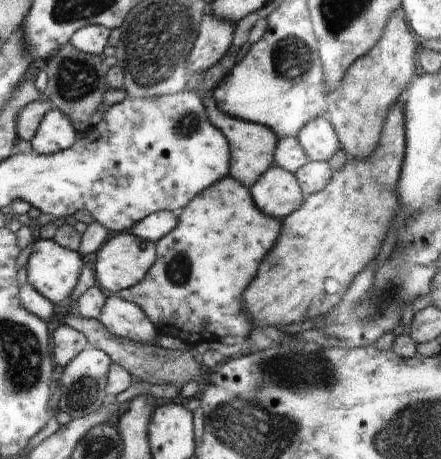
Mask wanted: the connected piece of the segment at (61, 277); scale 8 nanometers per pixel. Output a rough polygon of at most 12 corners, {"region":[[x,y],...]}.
{"region":[[39,239],[27,283],[57,306],[84,267],[78,251]]}

